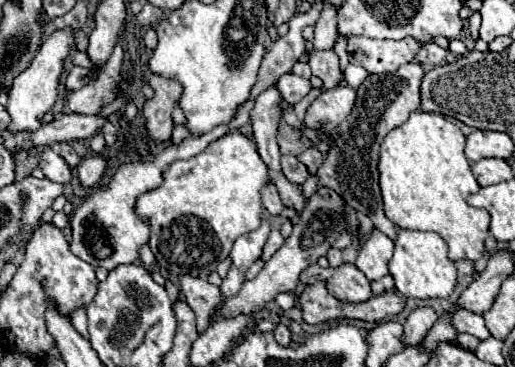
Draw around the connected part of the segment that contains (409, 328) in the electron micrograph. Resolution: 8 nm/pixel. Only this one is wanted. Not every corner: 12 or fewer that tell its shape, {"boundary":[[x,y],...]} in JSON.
{"boundary":[[431,307],[415,309],[403,325],[405,347],[419,347],[435,325]]}

